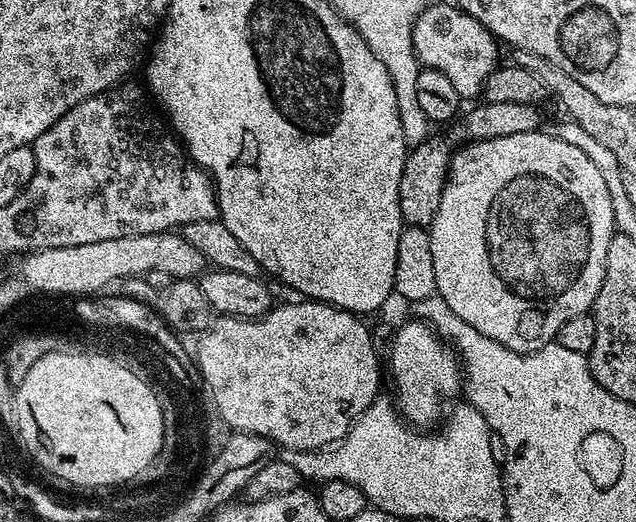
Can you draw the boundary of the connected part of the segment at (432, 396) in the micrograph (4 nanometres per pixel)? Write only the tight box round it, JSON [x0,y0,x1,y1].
[391,321,461,427]

